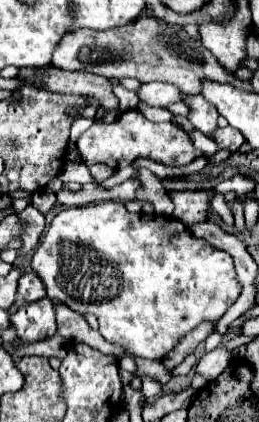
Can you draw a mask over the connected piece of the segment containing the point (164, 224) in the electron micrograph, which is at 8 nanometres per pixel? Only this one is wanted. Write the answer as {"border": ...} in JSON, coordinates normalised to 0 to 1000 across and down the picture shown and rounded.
{"border":[[[351,479],[351,483],[328,483],[328,488],[297,488],[297,493],[251,493],[236,498],[205,521],[197,531],[174,540],[174,550],[158,555],[158,573],[151,573],[151,588],[135,592],[127,611],[120,611],[120,635],[135,640],[135,649],[166,664],[174,682],[181,682],[181,701],[205,711],[205,716],[243,716],[259,720],[274,735],[305,739],[305,744],[367,744],[375,758],[382,758],[382,787],[405,806],[421,806],[429,815],[459,820],[483,829],[490,844],[514,844],[514,848],[568,848],[568,853],[629,853],[707,801],[714,791],[730,791],[745,777],[761,777],[776,763],[807,758],[807,763],[838,763],[876,735],[884,725],[923,706],[931,697],[931,678],[915,668],[915,654],[907,654],[907,635],[900,635],[900,611],[861,597],[861,592],[838,592],[822,583],[807,583],[799,573],[784,569],[761,569],[730,540],[714,540],[691,521],[676,521],[668,512],[606,512],[606,507],[552,507],[552,502],[529,502],[529,507],[506,507],[475,479]]]}

